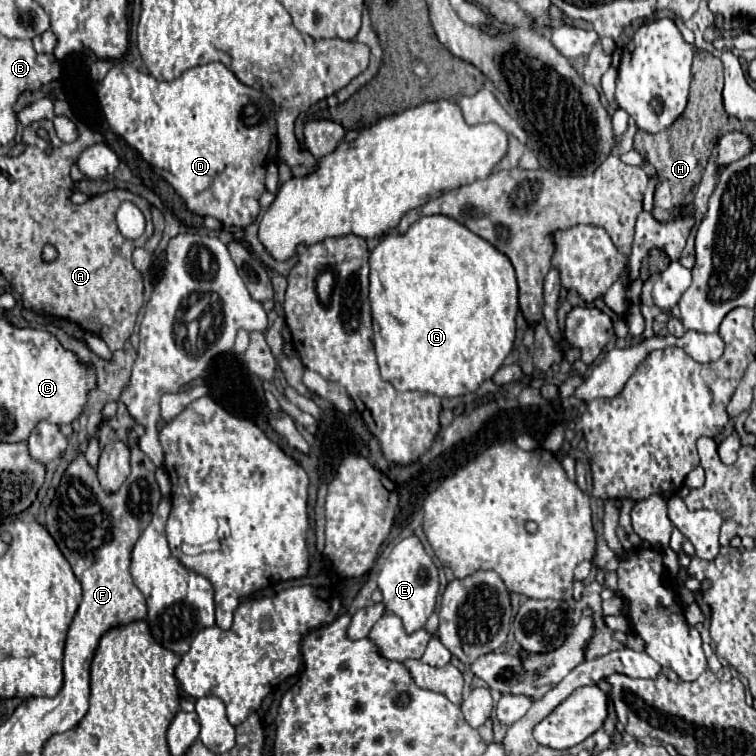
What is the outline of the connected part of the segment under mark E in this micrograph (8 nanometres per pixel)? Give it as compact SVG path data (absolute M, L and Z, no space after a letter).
M410 535L406 539L402 539L398 545L394 545L392 553L388 555L388 559L378 575L378 589L384 595L386 609L396 613L402 619L404 629L408 633L414 633L426 625L426 619L430 617L430 613L436 607L438 587L440 587L438 569L434 567L434 561L430 559L430 555L426 553L424 545L420 543L420 539L416 535Z

